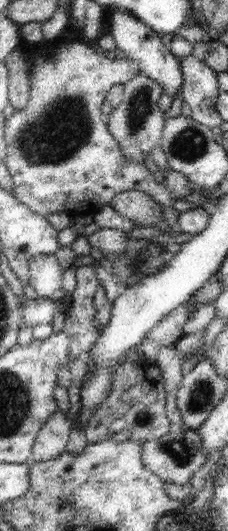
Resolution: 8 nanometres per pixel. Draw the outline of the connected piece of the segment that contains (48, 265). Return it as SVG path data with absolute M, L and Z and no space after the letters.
M39 255L29 263L30 283L39 298L51 299L63 286L64 271L55 255Z

